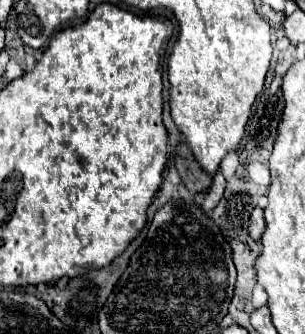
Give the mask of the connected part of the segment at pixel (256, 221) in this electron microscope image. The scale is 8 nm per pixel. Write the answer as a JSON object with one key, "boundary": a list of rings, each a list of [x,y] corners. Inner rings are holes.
{"boundary":[[[255,208],[251,212],[251,222],[249,222],[249,236],[253,240],[259,240],[265,232],[265,218],[263,218],[263,210],[261,208]]]}

